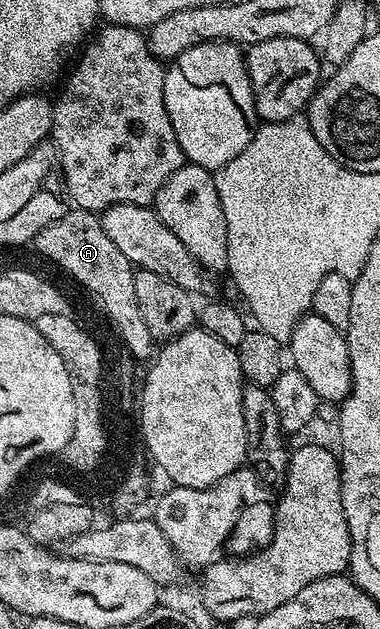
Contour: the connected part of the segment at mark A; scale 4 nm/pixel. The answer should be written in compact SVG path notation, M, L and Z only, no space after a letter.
M76 207L70 208L68 213L55 219L55 223L51 223L37 232L36 245L38 251L47 260L54 261L63 272L70 273L87 292L94 293L105 304L110 319L117 321L117 333L121 336L120 344L124 348L130 349L134 358L146 357L149 359L154 356L155 342L151 331L147 331L147 323L143 323L143 315L139 311L139 299L135 299L135 279L133 278L135 266L127 259L127 255L123 255L123 251L119 251L119 247L115 247L111 235L107 235L107 231L103 231L103 223L96 212Z

